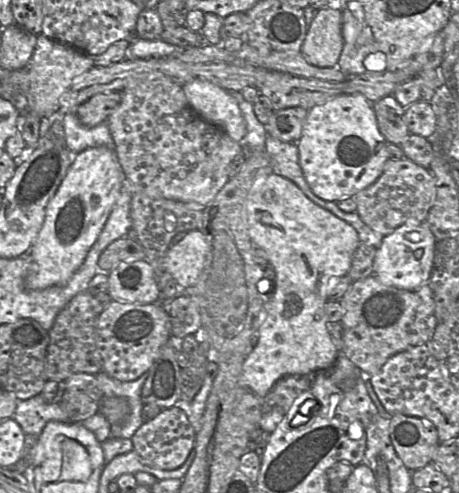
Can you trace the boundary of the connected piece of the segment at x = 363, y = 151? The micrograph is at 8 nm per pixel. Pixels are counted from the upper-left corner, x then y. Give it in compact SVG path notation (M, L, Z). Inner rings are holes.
M361 93L341 94L308 109L297 149L299 165L312 192L337 202L373 184L389 159L372 103Z

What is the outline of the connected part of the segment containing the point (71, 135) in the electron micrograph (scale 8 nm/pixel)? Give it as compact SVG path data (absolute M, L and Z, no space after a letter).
M68 112L61 115L60 120L64 125L66 145L74 154L98 146L115 150L107 119L94 127L87 127L80 122L75 112Z

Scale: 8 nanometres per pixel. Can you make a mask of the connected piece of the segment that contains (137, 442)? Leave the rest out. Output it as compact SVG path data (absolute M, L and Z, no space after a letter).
M178 406L163 409L155 418L144 421L131 439L133 449L149 464L161 470L181 467L196 444L194 428L185 411Z

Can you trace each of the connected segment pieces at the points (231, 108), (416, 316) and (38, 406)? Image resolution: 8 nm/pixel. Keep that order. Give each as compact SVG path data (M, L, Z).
M207 80L182 85L191 108L201 118L222 129L236 142L246 135L246 123L237 101L221 86Z
M370 275L352 282L339 302L344 309L341 354L366 377L377 374L393 355L426 344L438 323L429 284L409 291L386 286Z
M39 394L19 401L13 419L21 426L25 434L37 437L49 421L71 422L59 403L47 403Z

